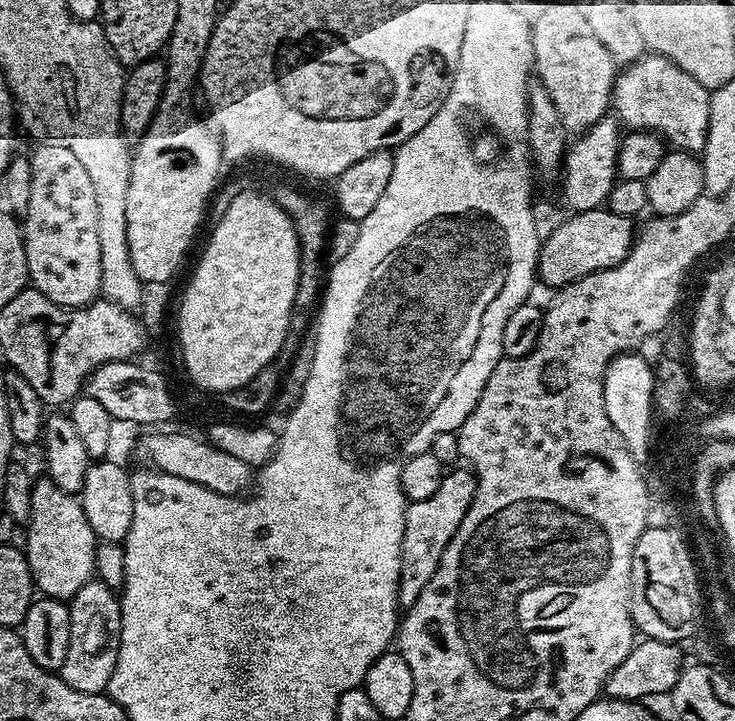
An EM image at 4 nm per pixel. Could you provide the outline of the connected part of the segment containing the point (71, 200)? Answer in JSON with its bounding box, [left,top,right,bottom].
[22,142,102,310]

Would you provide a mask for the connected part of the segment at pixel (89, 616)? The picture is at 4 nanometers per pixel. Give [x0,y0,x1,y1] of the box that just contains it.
[58,578,121,693]

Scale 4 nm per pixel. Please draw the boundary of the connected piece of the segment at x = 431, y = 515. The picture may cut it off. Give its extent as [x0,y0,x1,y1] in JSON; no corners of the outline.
[400,467,476,609]

